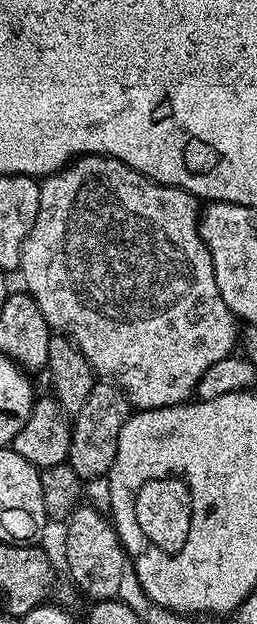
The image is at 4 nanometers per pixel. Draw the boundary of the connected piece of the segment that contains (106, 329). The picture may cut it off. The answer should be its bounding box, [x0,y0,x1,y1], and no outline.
[20,154,240,410]

